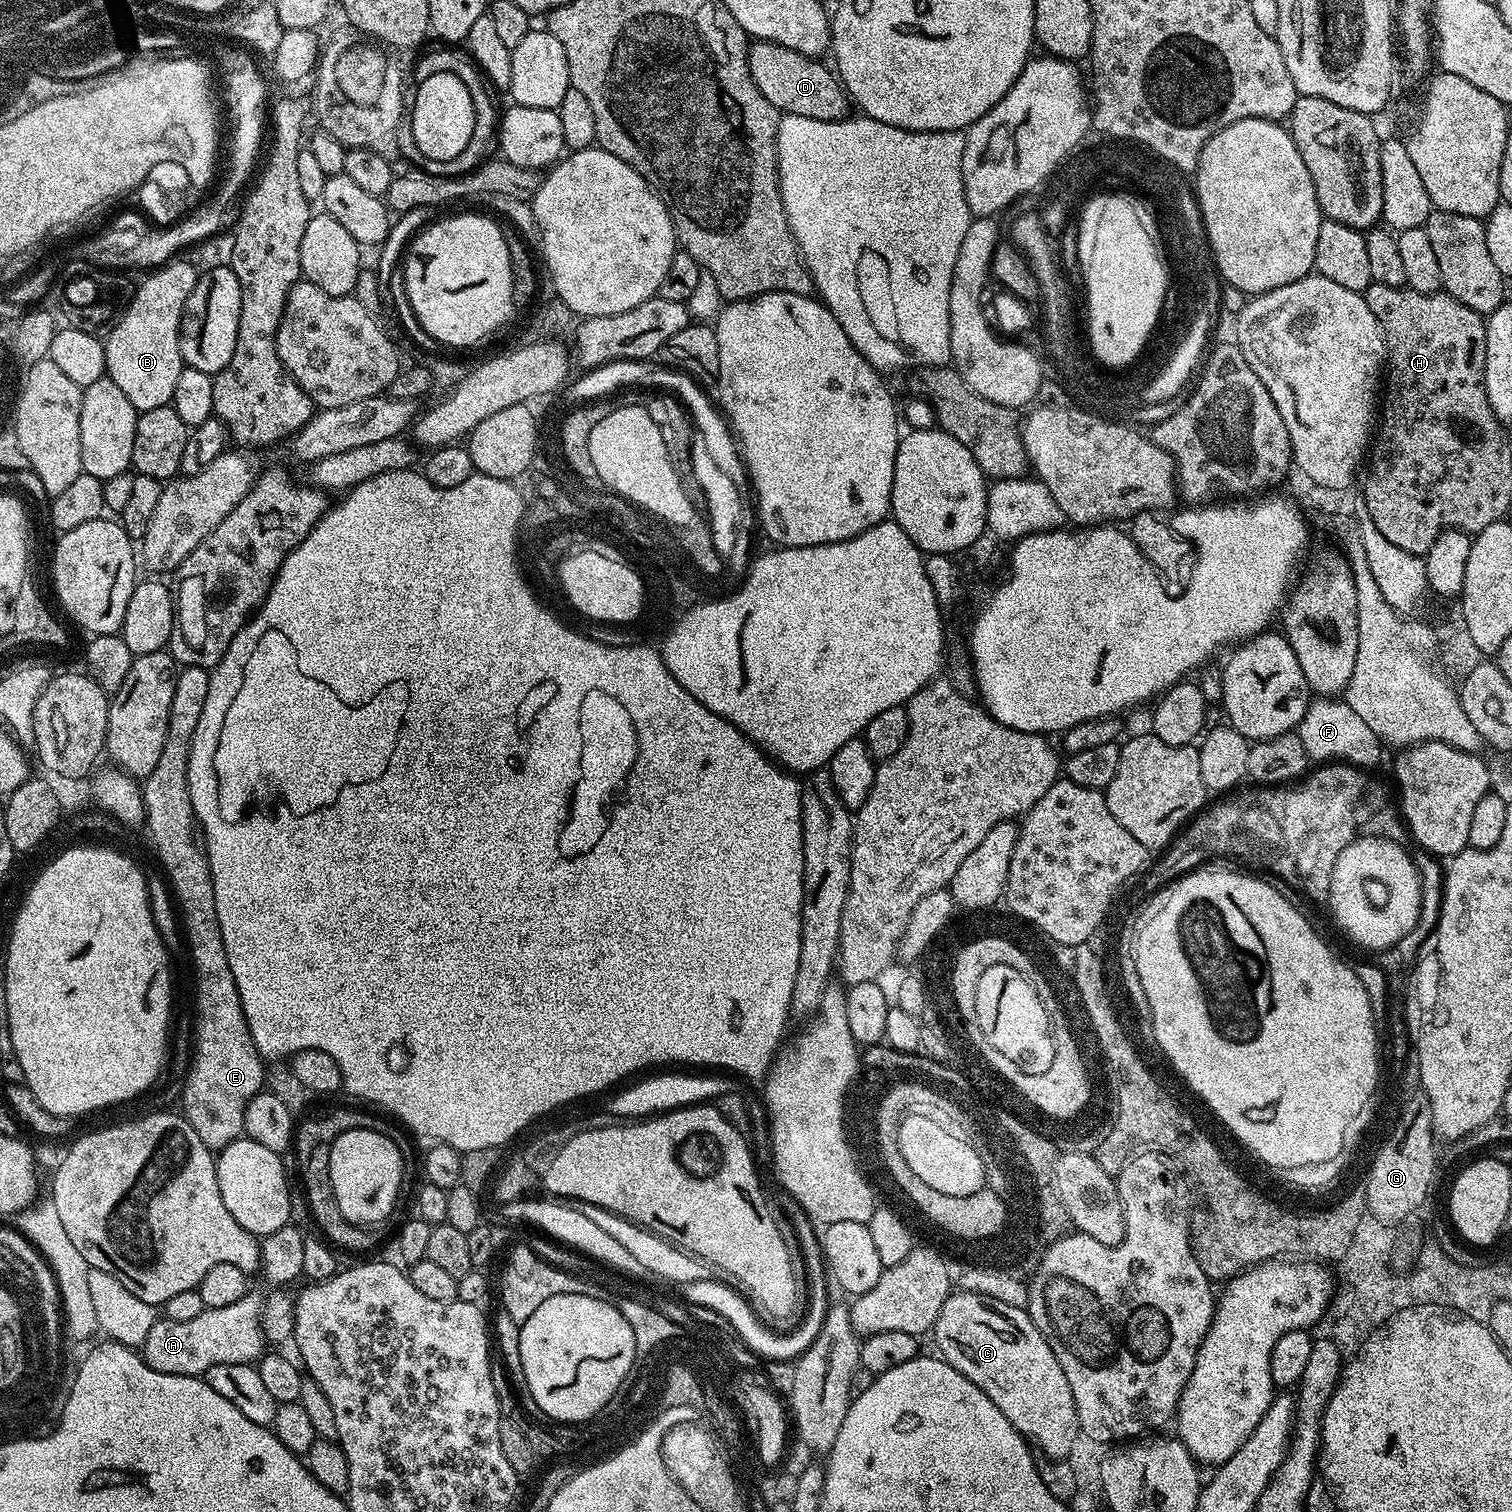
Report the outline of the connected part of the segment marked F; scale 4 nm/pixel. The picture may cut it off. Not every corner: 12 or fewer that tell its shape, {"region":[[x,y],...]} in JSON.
{"region":[[1313,699],[1296,729],[1311,761],[1372,770],[1382,741],[1344,700]]}

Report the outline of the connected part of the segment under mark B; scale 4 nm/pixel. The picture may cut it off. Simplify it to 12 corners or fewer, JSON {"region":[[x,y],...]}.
{"region":[[157,267],[104,340],[137,413],[171,404],[198,268]]}

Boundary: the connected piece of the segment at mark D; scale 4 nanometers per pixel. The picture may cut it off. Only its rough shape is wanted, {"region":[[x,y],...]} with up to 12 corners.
{"region":[[769,40],[750,78],[777,112],[822,122],[850,97],[824,62]]}

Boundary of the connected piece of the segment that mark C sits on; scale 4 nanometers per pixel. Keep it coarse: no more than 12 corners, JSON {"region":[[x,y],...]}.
{"region":[[953,1291],[935,1351],[1053,1462],[1081,1435],[1023,1308]]}

